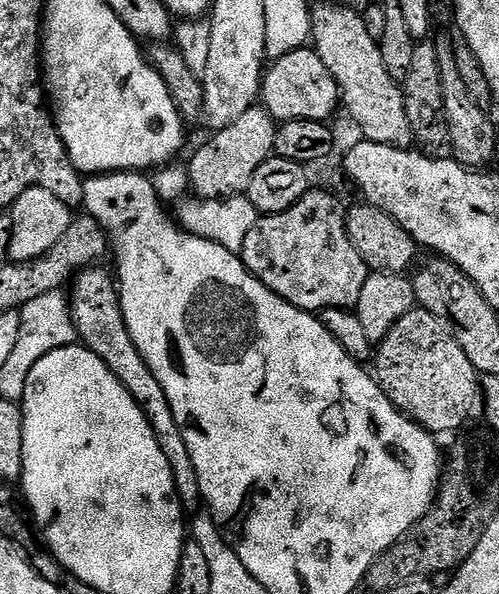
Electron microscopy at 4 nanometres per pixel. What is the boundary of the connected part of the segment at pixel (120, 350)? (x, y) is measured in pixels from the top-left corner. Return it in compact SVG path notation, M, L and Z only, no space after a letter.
M92 266L83 269L73 281L73 289L69 292L72 322L78 343L97 354L109 370L129 390L133 402L141 406L141 414L149 422L153 434L157 438L157 446L161 446L161 454L165 454L169 462L169 470L173 470L173 482L179 495L179 503L184 506L199 504L199 479L197 470L193 470L193 458L189 458L189 450L185 446L185 438L181 438L181 430L177 426L177 418L173 418L173 406L169 406L169 398L165 398L165 390L157 378L153 378L153 370L141 358L137 346L133 346L133 338L129 338L129 326L125 326L125 318L119 301L117 280L103 266Z

